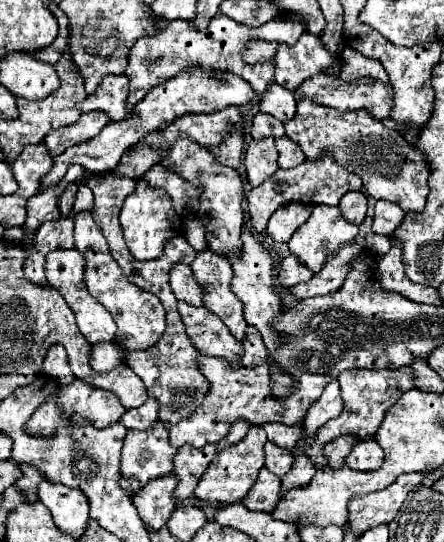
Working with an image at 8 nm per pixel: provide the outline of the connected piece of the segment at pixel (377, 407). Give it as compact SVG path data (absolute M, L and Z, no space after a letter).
M351 369L345 371L337 377L337 381L341 383L341 393L343 393L343 401L345 401L345 409L341 413L341 417L337 419L329 419L325 425L321 425L317 429L317 435L313 437L313 441L305 447L305 455L317 465L323 467L327 465L327 457L323 453L327 441L337 439L341 435L353 435L359 441L365 439L373 439L381 419L385 415L385 411L389 407L393 407L397 403L397 399L401 397L401 393L409 391L413 387L413 369L397 369L397 371L367 371L367 369Z

